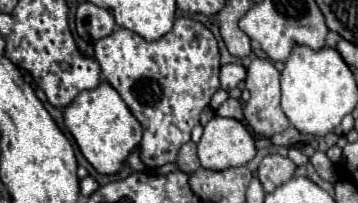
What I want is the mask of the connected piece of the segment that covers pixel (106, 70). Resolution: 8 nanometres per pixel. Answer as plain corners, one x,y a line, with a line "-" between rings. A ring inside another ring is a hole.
179,17
173,29
157,41
145,41
141,35
117,27
111,35
95,43
95,59
101,65
101,73
107,79
107,83
121,95
129,111
143,127
141,161
149,167
161,167
165,163
173,163
179,147
191,139
191,129
199,123
201,111
209,105
213,93
219,89
221,65
219,65
219,47
213,33
203,23
189,17

